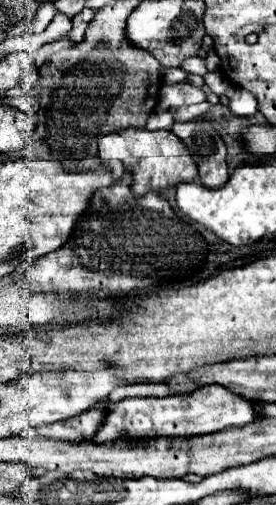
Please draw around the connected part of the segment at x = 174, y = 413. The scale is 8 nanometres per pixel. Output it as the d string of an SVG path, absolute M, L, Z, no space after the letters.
M203 385L191 395L169 395L169 397L131 397L119 403L107 403L109 413L93 441L107 443L119 437L129 439L155 439L155 437L195 437L217 433L233 425L249 425L255 421L253 403L221 385Z

